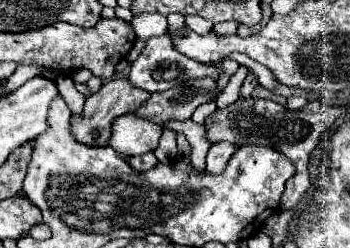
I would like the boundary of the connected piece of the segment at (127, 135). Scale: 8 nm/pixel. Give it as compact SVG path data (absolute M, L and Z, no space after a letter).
M121 115L111 123L109 145L121 157L143 155L157 149L161 131L163 131L161 127L149 123L147 119L135 115Z

